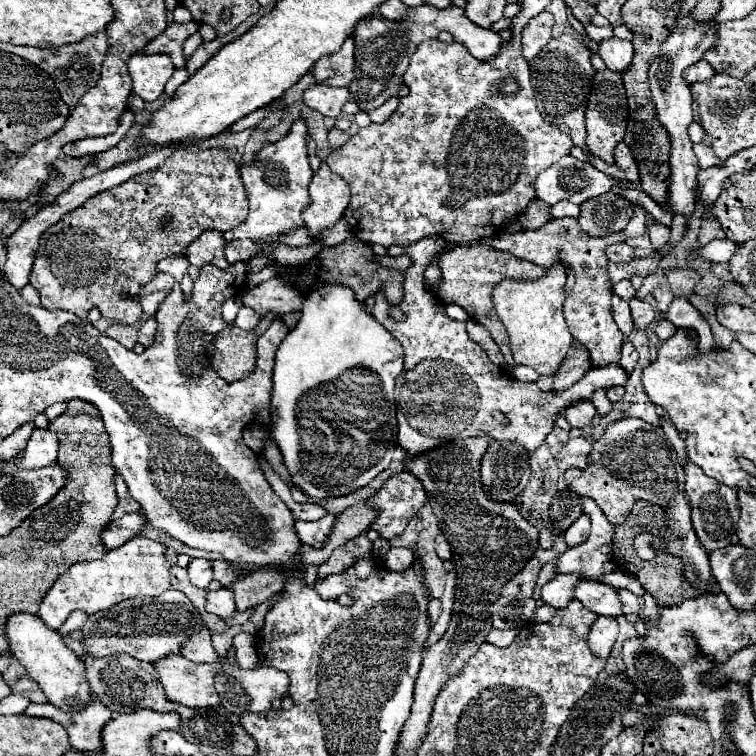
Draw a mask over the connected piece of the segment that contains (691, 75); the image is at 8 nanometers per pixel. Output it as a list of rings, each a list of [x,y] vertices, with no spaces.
[[[696,61],[694,65],[690,65],[686,71],[684,71],[684,79],[688,81],[688,83],[696,83],[696,81],[706,81],[706,79],[710,79],[712,75],[714,75],[716,71],[714,71],[714,67],[708,63],[708,61]]]

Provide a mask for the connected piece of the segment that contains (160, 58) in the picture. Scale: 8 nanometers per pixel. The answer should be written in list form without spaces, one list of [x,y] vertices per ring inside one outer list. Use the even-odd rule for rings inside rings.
[[[132,55],[128,61],[132,93],[144,101],[156,101],[164,93],[166,81],[174,73],[170,55]]]

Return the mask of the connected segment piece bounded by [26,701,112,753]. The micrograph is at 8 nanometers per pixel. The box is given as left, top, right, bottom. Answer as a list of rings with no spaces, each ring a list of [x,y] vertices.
[[[92,701],[80,711],[62,711],[52,703],[30,703],[26,713],[60,723],[68,731],[70,745],[82,753],[100,749],[100,729],[112,719],[112,711],[108,711],[100,701]]]

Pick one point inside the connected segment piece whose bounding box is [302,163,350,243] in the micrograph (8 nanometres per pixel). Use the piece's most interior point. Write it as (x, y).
(329, 195)

